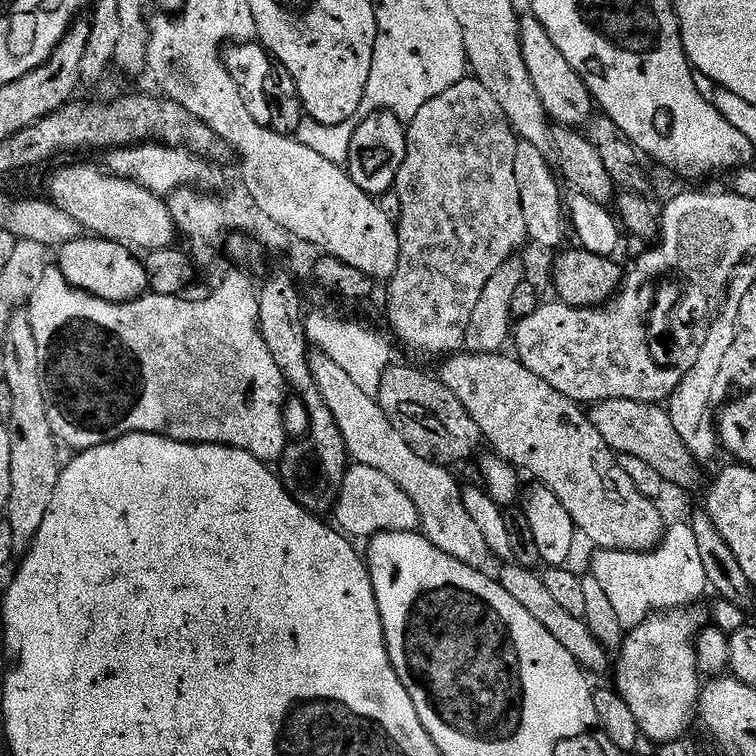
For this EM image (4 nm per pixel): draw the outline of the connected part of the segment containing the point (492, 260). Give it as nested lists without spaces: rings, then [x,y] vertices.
[[[475,78],[459,80],[454,86],[450,86],[438,98],[430,98],[418,114],[407,125],[408,141],[406,142],[406,158],[396,175],[395,190],[402,200],[402,216],[396,225],[398,234],[398,270],[394,270],[391,280],[387,281],[388,288],[388,320],[392,323],[391,335],[401,340],[412,352],[421,352],[424,356],[440,356],[447,358],[463,349],[466,338],[466,326],[470,326],[470,314],[474,314],[474,306],[478,298],[482,298],[482,290],[486,290],[486,282],[494,275],[494,270],[502,266],[506,261],[513,259],[516,252],[529,239],[525,215],[522,214],[521,195],[518,192],[517,179],[514,178],[514,156],[518,137],[506,118],[506,110],[498,106],[494,94],[482,86]]]

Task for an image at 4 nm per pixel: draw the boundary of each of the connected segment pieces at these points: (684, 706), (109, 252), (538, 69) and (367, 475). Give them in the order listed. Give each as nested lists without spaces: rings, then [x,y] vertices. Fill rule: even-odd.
[[[692,607],[665,610],[631,629],[618,649],[620,661],[614,664],[616,692],[638,718],[641,737],[656,740],[657,745],[679,741],[698,716],[702,675],[696,661],[696,637],[706,616]]]
[[[86,234],[77,240],[66,242],[55,253],[54,260],[70,286],[106,302],[125,304],[149,291],[148,271],[144,269],[144,260],[126,245],[104,240],[95,234]]]
[[[528,14],[520,20],[520,41],[522,42],[522,58],[526,58],[526,66],[530,70],[530,78],[534,82],[534,90],[538,90],[538,96],[542,98],[542,104],[546,106],[549,117],[557,125],[566,128],[579,129],[587,125],[594,116],[594,101],[592,92],[582,82],[582,78],[558,54],[558,46],[550,42],[550,34],[537,22],[535,16]],[[593,108],[593,112],[592,112]],[[585,123],[585,124],[584,124]],[[584,124],[584,125],[580,125]]]
[[[357,463],[349,467],[340,484],[335,516],[339,531],[352,538],[371,538],[380,532],[415,532],[421,527],[418,506],[410,502],[410,494],[406,494],[406,490],[402,490],[398,482],[386,478],[386,474]]]

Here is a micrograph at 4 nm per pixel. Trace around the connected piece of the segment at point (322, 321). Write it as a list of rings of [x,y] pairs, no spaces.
[[[309,311],[306,316],[308,325],[308,342],[313,349],[327,354],[350,374],[359,388],[367,396],[379,397],[382,386],[382,374],[386,374],[388,365],[393,363],[392,348],[388,345],[389,337],[359,324],[356,320],[343,320],[340,316],[327,316],[324,312]]]

